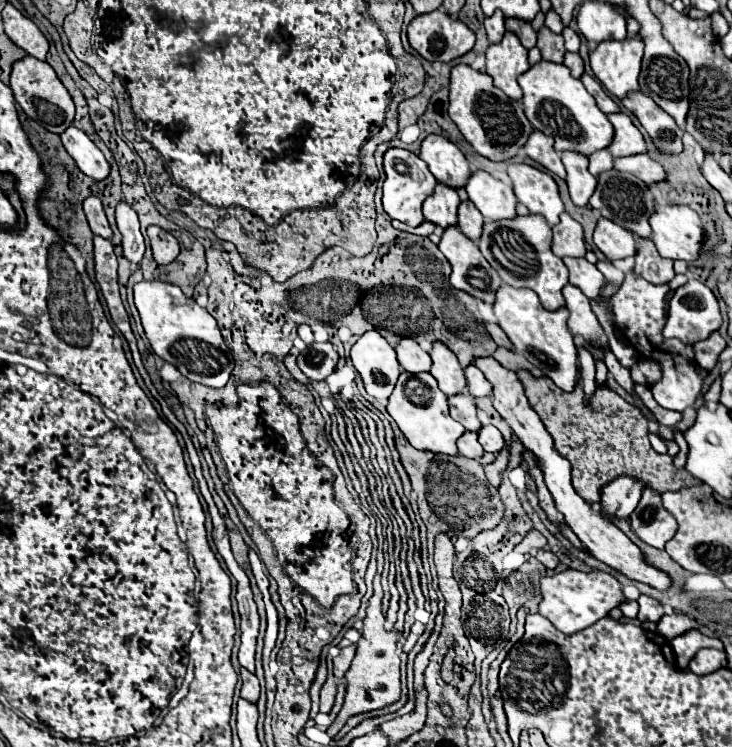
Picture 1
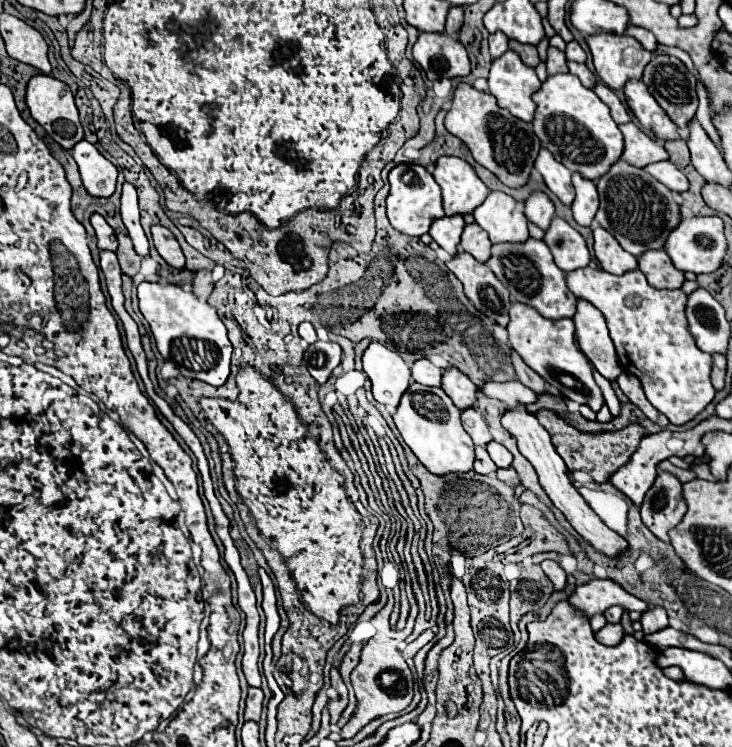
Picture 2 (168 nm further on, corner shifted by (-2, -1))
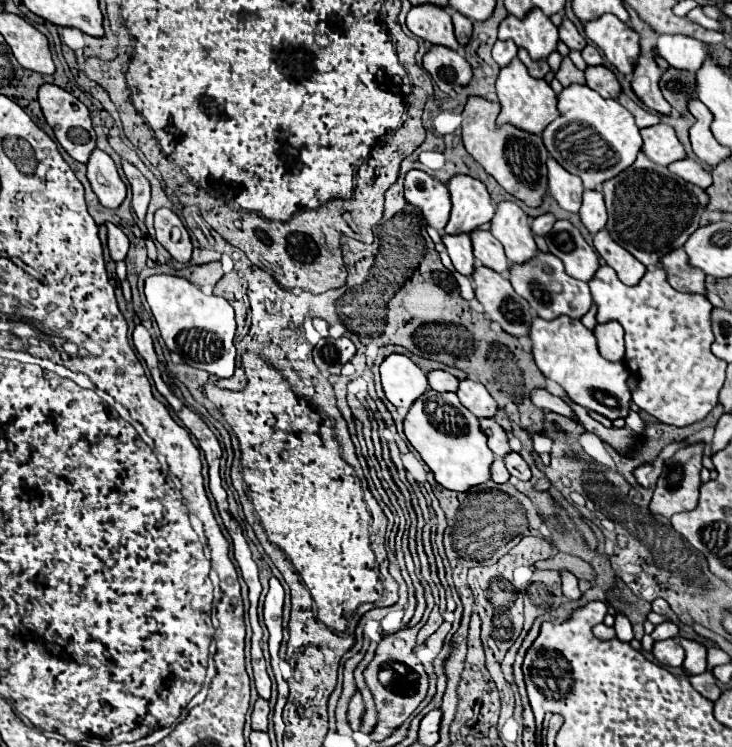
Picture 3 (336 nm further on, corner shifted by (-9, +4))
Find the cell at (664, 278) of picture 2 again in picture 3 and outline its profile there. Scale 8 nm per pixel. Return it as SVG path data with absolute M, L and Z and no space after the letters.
M675 248L661 256L661 268L667 272L667 282L679 292L705 294L705 274L701 274L701 270L693 270L693 266L685 262L683 248Z

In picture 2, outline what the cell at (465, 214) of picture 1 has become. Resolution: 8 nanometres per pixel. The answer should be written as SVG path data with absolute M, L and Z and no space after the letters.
M472 223L472 225L464 227L462 241L460 241L460 249L464 253L470 253L476 261L486 263L490 259L490 247L492 247L492 243L490 243L486 231L482 231L478 227L478 223Z

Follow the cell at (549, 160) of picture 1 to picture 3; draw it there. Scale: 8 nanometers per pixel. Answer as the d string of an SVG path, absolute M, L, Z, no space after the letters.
M555 158L547 160L549 168L549 192L559 202L559 206L567 212L579 212L583 184L577 174L567 172Z

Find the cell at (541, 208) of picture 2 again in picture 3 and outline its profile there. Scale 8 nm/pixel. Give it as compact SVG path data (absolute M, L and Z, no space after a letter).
M541 214L541 216L537 216L537 218L533 220L533 224L531 224L533 234L541 234L541 236L545 236L545 234L553 228L555 220L557 220L557 218L555 218L553 214Z

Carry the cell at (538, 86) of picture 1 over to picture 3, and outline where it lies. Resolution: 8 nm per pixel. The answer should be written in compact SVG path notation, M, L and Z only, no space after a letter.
M571 84L557 94L559 118L555 118L543 130L543 144L549 154L565 166L565 170L577 174L585 188L601 190L599 186L623 172L635 162L641 150L641 134L629 110L625 110L617 100L603 98L587 84Z

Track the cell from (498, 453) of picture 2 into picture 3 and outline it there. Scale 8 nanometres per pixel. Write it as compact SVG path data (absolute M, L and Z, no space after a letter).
M509 452L505 456L505 464L507 464L507 470L509 470L511 476L515 476L519 480L529 480L531 478L531 470L529 470L527 462L517 452Z

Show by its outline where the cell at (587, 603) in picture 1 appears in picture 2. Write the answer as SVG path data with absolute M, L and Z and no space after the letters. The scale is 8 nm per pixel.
M592 579L586 585L578 585L568 603L584 611L586 617L604 613L612 605L620 605L628 611L640 611L640 613L650 609L648 603L622 591L622 587L618 587L618 583L612 583L610 579Z

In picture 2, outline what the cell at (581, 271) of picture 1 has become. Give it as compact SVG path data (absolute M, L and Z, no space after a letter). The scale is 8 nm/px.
M584 267L580 271L572 271L568 275L568 287L578 299L586 299L596 309L602 311L602 315L608 321L610 337L614 341L620 365L626 373L640 379L640 385L644 389L644 395L648 401L668 417L674 425L684 425L692 421L716 395L716 389L710 383L710 371L712 371L712 357L708 353L702 353L694 337L688 331L686 323L686 299L688 295L680 289L668 291L668 289L654 289L648 285L644 273L640 269L630 271L626 275L612 275L602 269Z

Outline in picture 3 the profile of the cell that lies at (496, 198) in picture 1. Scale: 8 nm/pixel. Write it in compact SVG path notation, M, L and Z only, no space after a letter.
M511 200L497 204L495 216L491 220L491 234L503 244L511 262L525 262L537 252L529 216Z

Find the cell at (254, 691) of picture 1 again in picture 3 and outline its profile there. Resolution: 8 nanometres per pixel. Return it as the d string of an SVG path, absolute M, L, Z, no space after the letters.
M259 698L255 702L253 714L251 714L251 722L253 722L253 730L267 730L267 716L269 716L269 702Z

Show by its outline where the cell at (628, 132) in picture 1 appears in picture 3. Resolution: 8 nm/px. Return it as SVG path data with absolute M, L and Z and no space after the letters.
M655 124L649 128L641 128L641 136L643 136L643 148L641 152L653 160L655 164L667 166L675 160L685 158L685 150L681 146L681 142L675 136L675 130L669 124Z

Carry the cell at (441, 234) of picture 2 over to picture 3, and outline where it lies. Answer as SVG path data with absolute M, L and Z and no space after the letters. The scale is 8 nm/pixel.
M461 232L461 234L443 234L443 244L445 244L457 272L469 276L475 268L475 256L473 256L469 234L465 234L465 232Z

